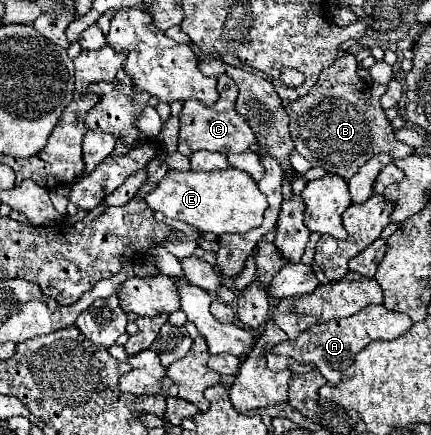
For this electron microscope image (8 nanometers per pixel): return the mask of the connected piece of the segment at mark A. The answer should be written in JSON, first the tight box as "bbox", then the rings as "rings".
{"bbox":[271,305,413,383],"rings":[[[369,305],[367,309],[351,315],[351,317],[345,317],[345,319],[331,319],[327,323],[319,323],[319,325],[313,325],[311,329],[303,331],[297,339],[287,339],[279,345],[275,345],[271,351],[275,355],[289,355],[293,357],[295,361],[299,363],[305,363],[305,365],[315,365],[321,375],[329,381],[329,383],[339,383],[343,373],[351,367],[355,355],[365,349],[371,341],[375,339],[395,339],[399,335],[403,335],[407,329],[411,329],[413,321],[403,315],[403,313],[395,313],[395,311],[389,311],[385,309],[383,305]]]}

